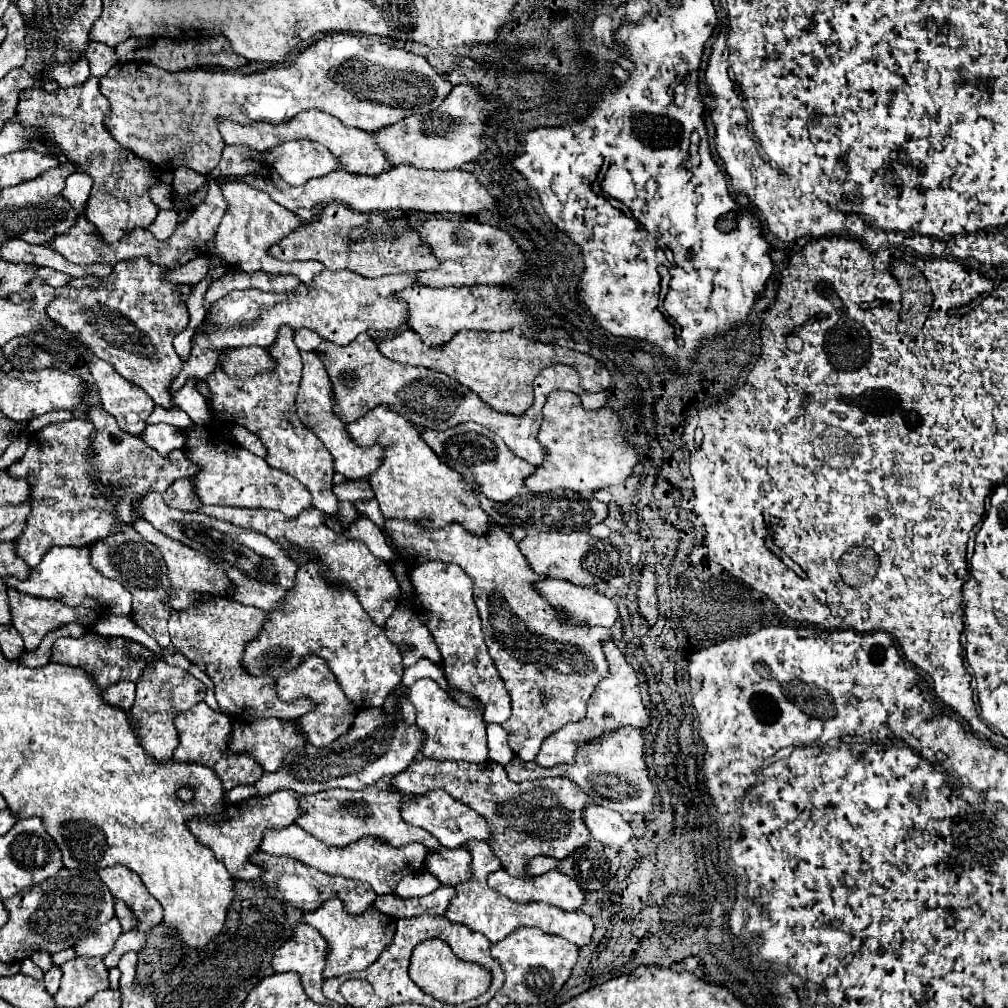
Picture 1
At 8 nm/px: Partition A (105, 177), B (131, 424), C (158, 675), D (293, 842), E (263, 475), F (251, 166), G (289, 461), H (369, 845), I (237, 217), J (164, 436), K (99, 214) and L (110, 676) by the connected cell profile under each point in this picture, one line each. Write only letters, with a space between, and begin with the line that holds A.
A K
B
C
D H
E
F
G
I
J
L

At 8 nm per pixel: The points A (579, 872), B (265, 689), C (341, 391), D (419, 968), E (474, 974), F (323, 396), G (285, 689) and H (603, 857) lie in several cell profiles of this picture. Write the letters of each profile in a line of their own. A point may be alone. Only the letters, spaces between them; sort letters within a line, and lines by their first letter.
A H
B
C
D E
F
G

